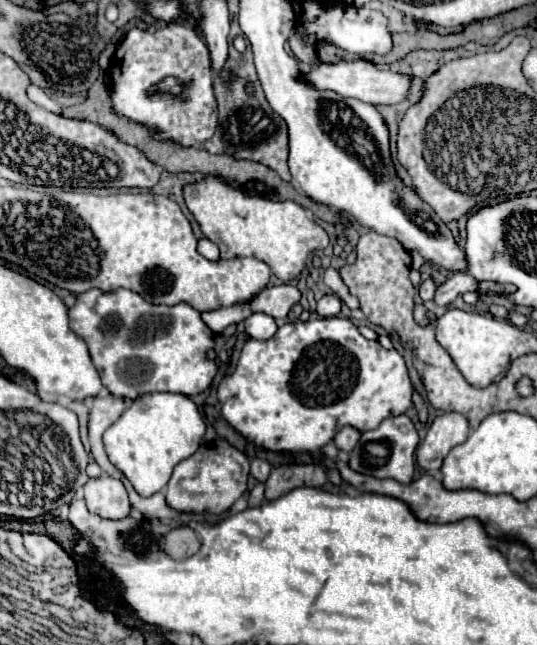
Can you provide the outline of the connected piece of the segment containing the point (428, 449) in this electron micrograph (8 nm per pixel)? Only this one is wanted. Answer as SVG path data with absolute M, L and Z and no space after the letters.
M444 412L434 418L424 442L416 448L416 462L422 470L440 470L446 454L470 434L468 420L458 412Z

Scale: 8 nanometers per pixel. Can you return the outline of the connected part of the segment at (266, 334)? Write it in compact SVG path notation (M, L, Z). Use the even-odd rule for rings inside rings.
M252 314L244 320L244 330L250 338L254 340L268 340L276 334L278 326L274 322L272 316L266 316L266 314Z

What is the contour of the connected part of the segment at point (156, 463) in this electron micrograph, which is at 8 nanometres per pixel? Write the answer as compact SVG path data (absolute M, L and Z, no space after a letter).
M154 392L136 398L134 404L104 432L104 448L110 462L124 472L134 490L140 496L152 496L168 484L174 466L198 450L204 432L206 424L188 396Z

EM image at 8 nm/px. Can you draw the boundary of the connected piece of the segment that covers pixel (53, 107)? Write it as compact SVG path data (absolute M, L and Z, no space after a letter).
M30 86L30 88L26 90L26 94L28 94L28 98L30 98L34 104L38 104L38 106L50 110L50 112L62 112L62 106L56 104L54 100L50 100L48 94L46 94L42 88L38 88L38 86Z

